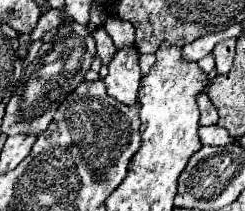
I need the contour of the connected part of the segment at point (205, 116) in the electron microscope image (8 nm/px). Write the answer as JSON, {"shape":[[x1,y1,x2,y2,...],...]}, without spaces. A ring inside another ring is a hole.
{"shape":[[198,93,198,107,200,107,200,125,214,125,218,121,218,113,206,93]]}

